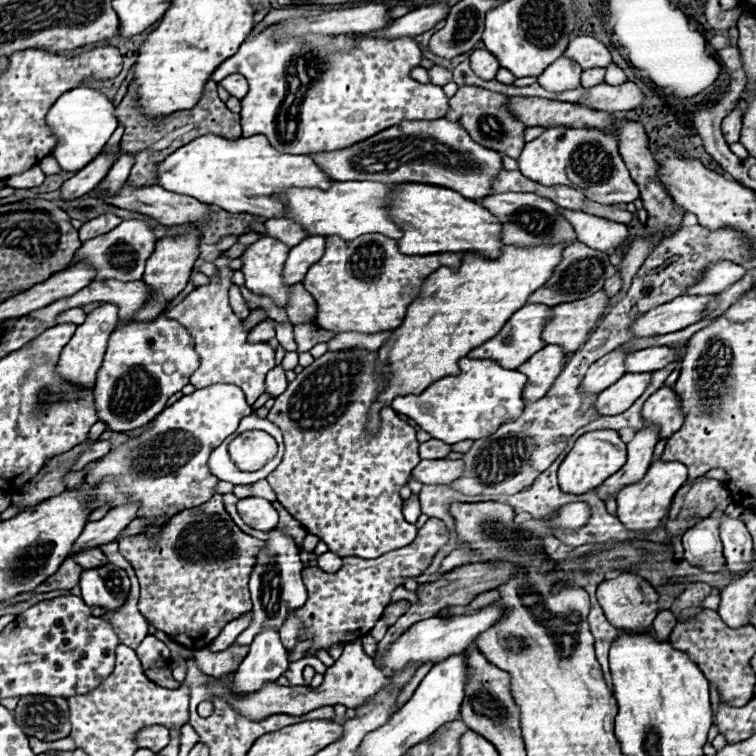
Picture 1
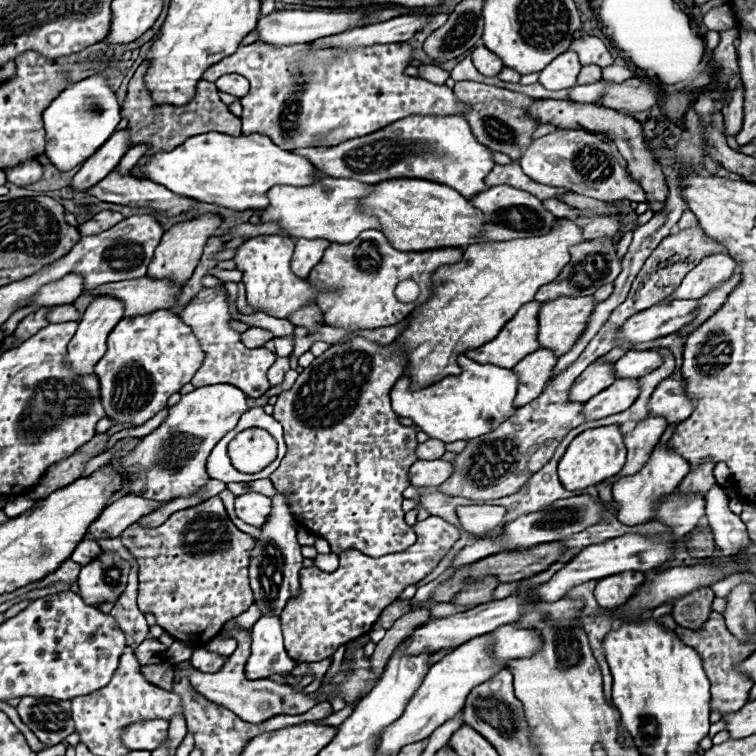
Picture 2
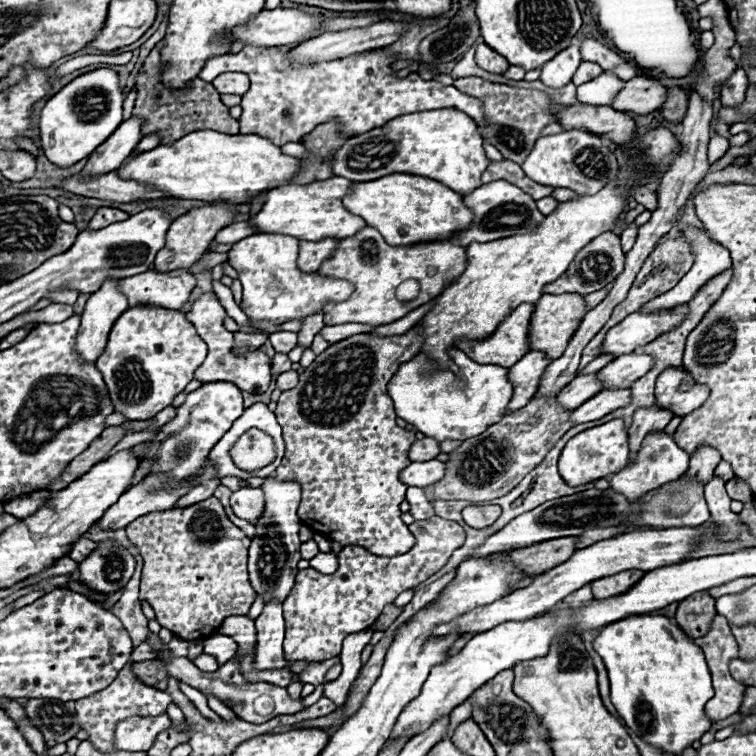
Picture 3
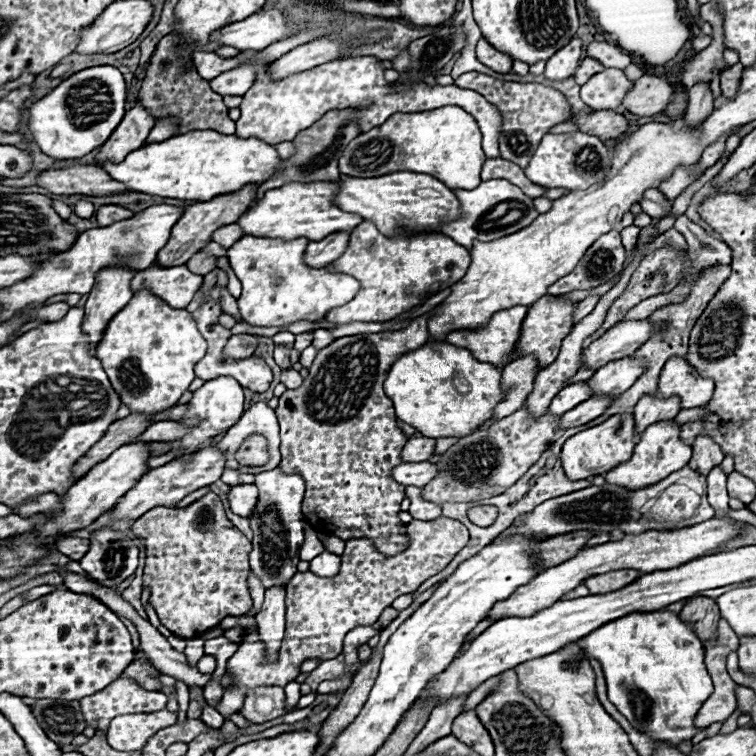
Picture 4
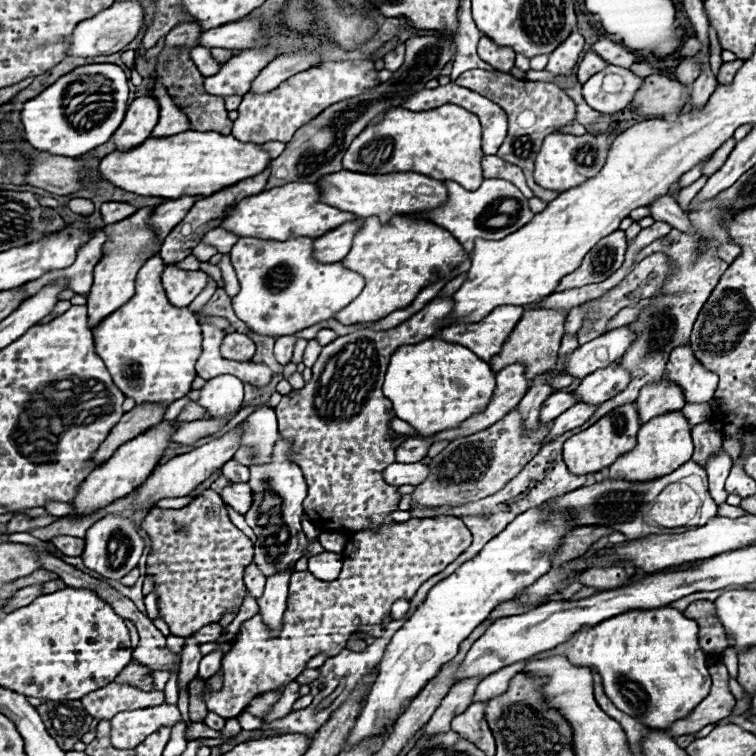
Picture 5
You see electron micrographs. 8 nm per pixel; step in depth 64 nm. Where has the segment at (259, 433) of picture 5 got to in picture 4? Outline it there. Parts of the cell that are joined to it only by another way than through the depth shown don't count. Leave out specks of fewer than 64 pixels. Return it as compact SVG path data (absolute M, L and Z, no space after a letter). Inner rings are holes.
M258 402L254 406L250 406L244 416L226 432L226 436L218 442L218 446L222 446L226 450L226 466L230 468L240 468L242 464L236 460L236 452L240 448L240 444L254 436L260 434L266 438L268 442L268 462L264 464L264 470L270 470L272 466L276 466L280 462L280 432L278 432L278 420L276 414L270 406L266 406L264 402Z

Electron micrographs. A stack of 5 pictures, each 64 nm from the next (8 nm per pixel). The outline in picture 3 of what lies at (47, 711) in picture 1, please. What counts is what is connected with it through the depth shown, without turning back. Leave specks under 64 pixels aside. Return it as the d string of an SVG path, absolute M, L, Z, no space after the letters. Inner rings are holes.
M32 698L28 700L26 716L42 732L50 746L68 742L82 728L76 720L74 702L60 702L54 698Z

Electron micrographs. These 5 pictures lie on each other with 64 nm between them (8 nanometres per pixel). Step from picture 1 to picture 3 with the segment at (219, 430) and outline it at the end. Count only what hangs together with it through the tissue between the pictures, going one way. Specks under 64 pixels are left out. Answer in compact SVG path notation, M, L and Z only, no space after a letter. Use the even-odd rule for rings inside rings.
M226 380L202 384L198 390L188 394L182 406L178 406L176 418L172 418L158 438L150 442L150 448L142 460L158 460L158 464L152 466L152 472L170 472L170 476L174 476L178 482L196 476L212 446L230 430L232 422L238 420L242 412L242 390L236 384Z

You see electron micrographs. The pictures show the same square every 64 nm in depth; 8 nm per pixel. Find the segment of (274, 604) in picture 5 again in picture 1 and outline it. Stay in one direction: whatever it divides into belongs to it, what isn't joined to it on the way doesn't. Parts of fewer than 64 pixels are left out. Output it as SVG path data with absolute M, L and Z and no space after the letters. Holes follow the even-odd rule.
M262 628L236 672L234 688L238 692L254 692L264 682L278 680L288 670L288 664L288 652L280 642L278 630Z

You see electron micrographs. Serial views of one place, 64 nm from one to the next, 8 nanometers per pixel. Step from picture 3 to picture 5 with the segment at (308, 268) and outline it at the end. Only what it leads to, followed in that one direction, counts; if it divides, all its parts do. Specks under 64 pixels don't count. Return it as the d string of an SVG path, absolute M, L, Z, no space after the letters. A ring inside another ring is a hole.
M358 218L352 222L342 224L340 228L334 228L330 232L326 232L324 236L316 238L314 242L314 258L320 262L338 262L346 256L346 252L350 252L352 248L352 240L358 232L358 228L362 228L366 220Z

